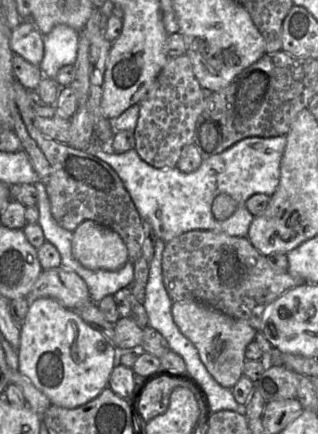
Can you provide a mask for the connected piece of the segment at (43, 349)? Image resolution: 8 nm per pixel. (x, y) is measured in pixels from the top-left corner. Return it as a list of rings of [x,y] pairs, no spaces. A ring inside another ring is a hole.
[[[52,298],[31,299],[23,325],[20,327],[18,371],[42,391],[51,404],[76,408],[96,398],[105,388],[115,366],[116,347],[102,333],[89,326],[75,311]]]

